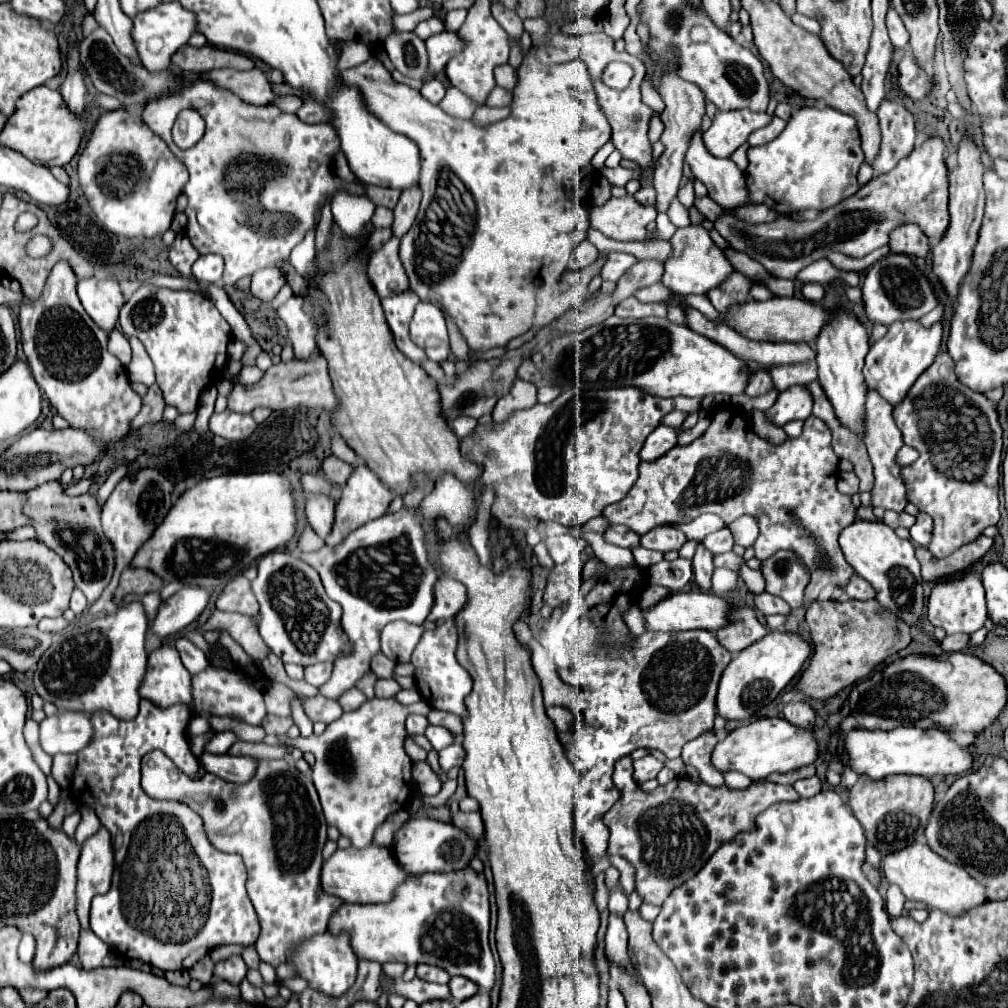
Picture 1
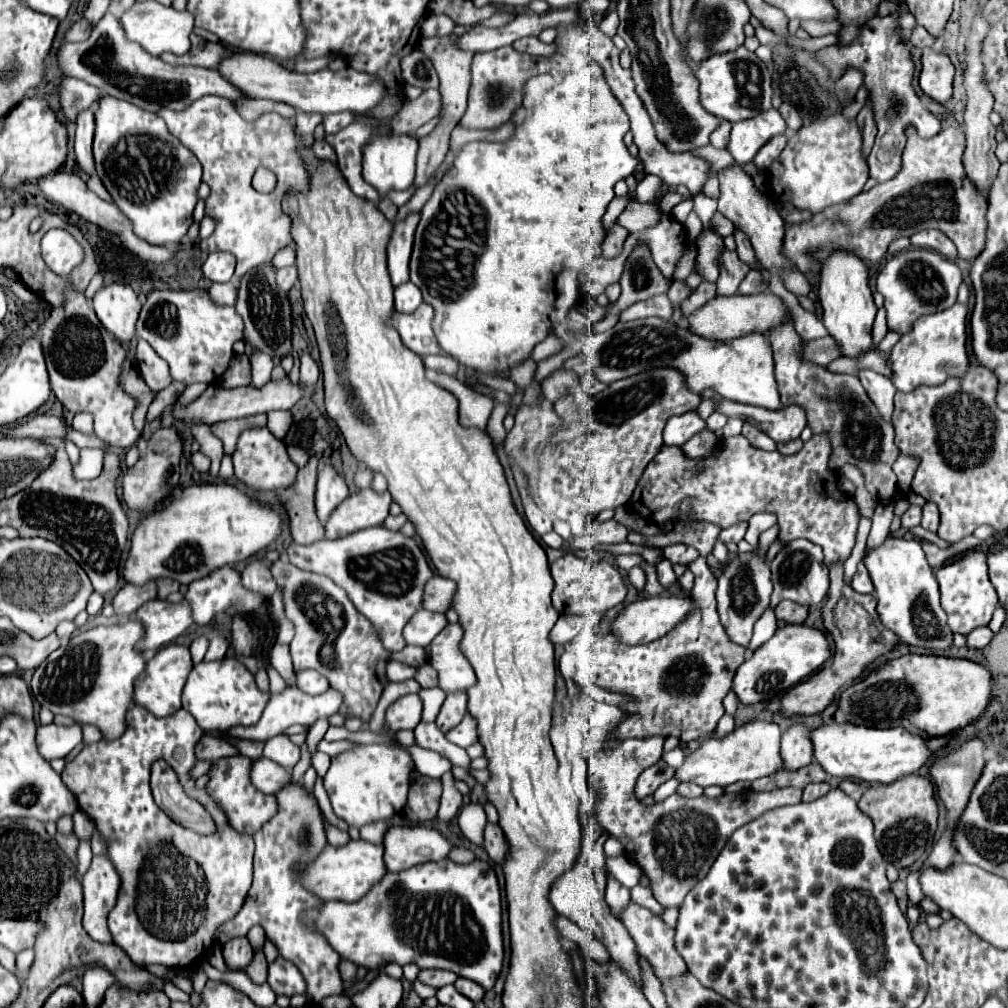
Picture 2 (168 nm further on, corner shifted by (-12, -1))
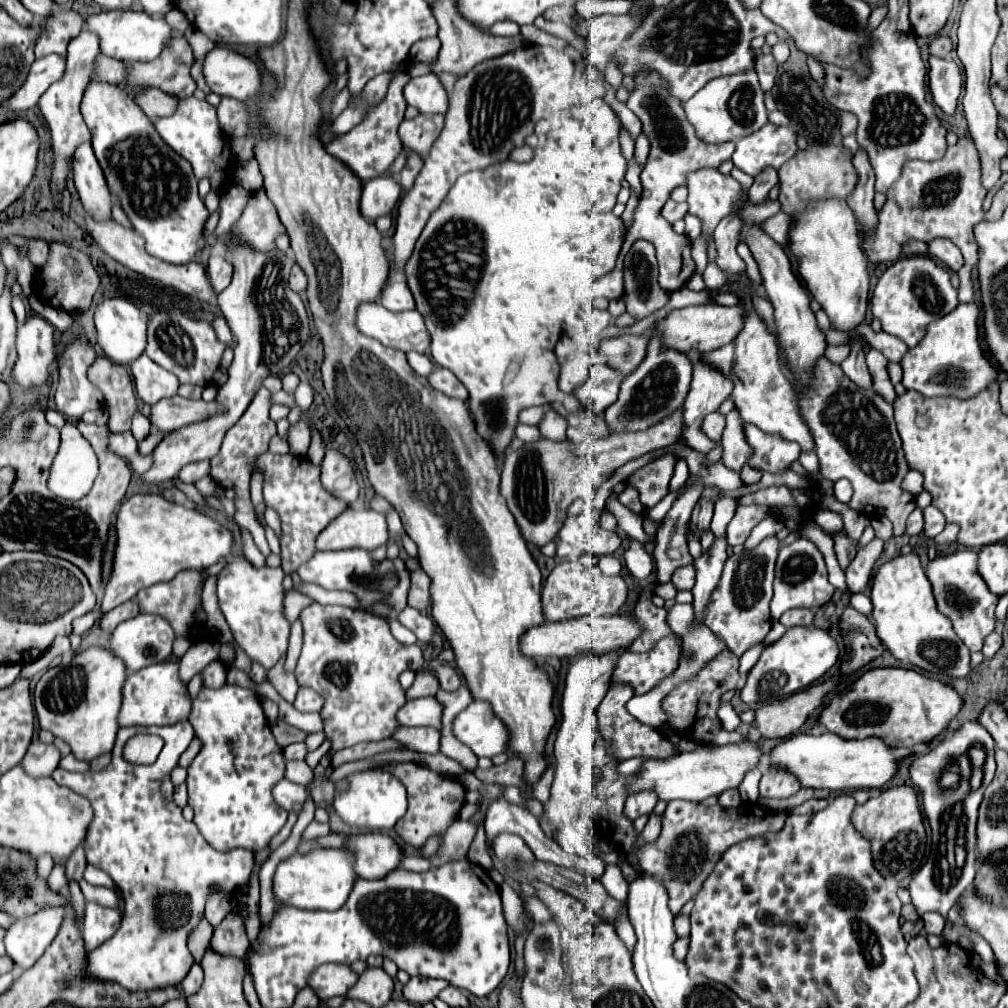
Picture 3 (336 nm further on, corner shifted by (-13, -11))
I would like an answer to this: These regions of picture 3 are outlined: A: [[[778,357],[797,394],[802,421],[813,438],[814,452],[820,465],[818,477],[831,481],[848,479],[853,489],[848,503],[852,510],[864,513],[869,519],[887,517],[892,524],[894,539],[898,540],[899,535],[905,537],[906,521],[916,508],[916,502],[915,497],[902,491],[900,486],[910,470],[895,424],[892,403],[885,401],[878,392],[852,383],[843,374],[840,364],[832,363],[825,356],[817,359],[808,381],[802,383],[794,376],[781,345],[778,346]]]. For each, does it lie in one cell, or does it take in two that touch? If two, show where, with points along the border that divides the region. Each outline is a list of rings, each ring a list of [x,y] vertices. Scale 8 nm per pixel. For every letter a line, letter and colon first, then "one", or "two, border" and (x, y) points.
A: one

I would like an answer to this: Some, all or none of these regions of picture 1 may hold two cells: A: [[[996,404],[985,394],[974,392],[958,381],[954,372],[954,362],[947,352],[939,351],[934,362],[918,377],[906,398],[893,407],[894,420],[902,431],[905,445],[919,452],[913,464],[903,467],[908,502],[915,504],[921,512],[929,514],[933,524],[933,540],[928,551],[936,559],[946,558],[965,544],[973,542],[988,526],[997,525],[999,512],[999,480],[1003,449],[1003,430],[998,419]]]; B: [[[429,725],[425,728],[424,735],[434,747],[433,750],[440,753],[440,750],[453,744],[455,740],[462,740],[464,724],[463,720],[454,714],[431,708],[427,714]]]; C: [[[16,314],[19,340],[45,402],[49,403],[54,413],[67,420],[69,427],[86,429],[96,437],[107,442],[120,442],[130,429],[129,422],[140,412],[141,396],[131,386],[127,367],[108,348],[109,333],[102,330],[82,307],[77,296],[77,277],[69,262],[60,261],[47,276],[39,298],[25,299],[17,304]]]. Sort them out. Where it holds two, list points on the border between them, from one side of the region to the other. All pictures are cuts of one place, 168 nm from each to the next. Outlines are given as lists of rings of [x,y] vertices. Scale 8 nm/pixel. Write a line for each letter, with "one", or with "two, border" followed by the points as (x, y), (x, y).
A: one
B: two, border (429, 724), (445, 727), (456, 739)
C: one

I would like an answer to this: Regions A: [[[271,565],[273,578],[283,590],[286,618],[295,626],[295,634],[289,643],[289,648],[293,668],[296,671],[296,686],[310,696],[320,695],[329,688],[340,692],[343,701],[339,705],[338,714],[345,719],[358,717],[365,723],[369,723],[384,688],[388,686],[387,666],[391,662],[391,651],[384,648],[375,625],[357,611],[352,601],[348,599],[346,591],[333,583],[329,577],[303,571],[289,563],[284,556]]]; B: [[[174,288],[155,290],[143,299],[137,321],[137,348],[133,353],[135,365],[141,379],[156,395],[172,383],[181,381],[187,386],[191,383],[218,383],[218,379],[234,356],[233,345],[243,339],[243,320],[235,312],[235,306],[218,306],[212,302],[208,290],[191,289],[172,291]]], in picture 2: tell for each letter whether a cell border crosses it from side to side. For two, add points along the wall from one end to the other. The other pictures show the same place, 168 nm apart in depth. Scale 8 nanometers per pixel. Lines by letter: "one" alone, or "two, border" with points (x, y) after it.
A: two, border (296, 671), (298, 669), (310, 668), (317, 670), (330, 687)
B: two, border (137, 339), (142, 338), (152, 347), (167, 364), (169, 375), (173, 379)

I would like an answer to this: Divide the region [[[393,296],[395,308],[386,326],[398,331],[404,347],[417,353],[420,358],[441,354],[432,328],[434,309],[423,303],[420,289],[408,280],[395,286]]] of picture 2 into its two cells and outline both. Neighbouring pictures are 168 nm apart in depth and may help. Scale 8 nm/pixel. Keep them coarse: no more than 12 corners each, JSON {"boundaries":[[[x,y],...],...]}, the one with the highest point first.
{"boundaries":[[[410,280],[395,286],[395,309],[413,313],[423,302]],[[431,305],[394,308],[386,326],[420,358],[441,354]]]}

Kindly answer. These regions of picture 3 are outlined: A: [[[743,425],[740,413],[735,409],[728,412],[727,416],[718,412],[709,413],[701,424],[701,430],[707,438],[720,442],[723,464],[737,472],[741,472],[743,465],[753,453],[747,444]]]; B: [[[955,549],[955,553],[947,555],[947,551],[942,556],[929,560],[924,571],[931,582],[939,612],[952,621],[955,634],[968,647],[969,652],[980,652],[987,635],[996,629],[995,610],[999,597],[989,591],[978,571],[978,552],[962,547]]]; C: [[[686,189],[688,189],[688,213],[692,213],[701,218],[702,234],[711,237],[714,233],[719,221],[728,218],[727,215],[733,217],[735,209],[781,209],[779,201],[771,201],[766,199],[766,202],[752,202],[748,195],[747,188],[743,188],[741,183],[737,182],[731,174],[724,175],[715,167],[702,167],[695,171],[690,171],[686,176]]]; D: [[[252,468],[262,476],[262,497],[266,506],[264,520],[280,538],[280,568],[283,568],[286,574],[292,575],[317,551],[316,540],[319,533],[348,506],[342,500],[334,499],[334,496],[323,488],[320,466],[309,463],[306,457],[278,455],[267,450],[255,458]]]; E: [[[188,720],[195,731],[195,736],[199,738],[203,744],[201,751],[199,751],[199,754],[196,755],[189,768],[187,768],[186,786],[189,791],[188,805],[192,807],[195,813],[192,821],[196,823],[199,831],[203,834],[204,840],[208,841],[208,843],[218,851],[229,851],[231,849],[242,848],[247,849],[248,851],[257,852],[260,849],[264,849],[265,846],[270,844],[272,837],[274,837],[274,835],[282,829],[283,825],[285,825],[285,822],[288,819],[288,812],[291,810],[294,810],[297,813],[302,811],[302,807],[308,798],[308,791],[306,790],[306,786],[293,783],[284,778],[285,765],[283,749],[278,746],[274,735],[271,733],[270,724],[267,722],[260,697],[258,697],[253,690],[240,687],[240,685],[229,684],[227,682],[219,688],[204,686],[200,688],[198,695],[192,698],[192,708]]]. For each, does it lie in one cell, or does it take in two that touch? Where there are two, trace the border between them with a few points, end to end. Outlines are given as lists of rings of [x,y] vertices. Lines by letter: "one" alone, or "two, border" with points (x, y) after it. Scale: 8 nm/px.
A: two, border (726, 416), (723, 429), (720, 442)
B: one
C: one
D: two, border (266, 507), (268, 506), (273, 509), (279, 517), (280, 538)
E: two, border (283, 778), (271, 788), (271, 795), (287, 812)

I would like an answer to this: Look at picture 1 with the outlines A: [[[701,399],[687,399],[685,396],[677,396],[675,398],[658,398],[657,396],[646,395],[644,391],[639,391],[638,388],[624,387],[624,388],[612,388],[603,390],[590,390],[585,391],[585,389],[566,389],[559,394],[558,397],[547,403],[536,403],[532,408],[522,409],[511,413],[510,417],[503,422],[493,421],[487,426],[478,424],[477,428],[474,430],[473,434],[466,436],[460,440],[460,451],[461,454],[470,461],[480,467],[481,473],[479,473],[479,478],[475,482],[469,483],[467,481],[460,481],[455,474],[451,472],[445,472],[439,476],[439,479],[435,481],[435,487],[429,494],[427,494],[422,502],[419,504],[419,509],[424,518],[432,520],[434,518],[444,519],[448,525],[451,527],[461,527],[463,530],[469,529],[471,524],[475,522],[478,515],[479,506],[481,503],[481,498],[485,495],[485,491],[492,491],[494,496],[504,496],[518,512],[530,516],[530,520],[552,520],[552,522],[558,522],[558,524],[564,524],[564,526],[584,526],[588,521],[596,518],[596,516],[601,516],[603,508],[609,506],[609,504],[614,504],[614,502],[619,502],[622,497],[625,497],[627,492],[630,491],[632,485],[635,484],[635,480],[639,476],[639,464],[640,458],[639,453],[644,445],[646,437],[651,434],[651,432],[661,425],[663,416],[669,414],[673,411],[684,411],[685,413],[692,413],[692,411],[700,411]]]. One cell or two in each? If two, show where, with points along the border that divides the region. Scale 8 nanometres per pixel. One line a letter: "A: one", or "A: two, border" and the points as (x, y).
A: one

